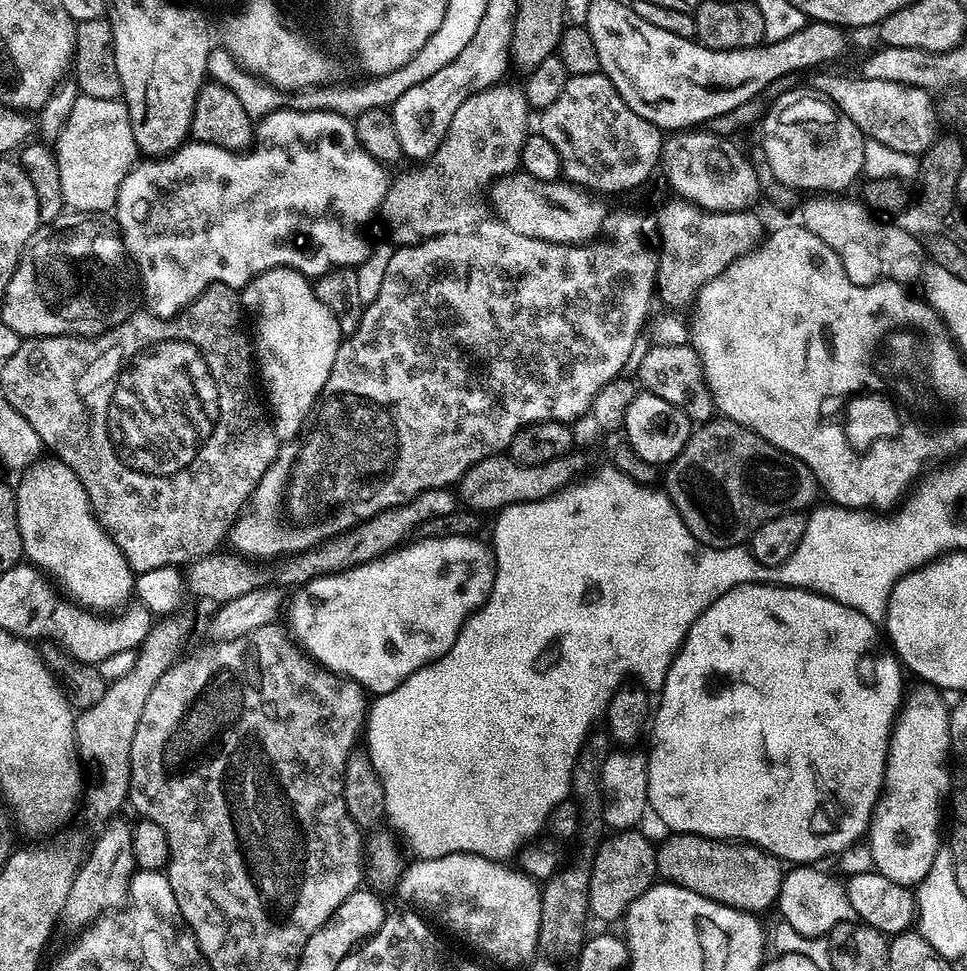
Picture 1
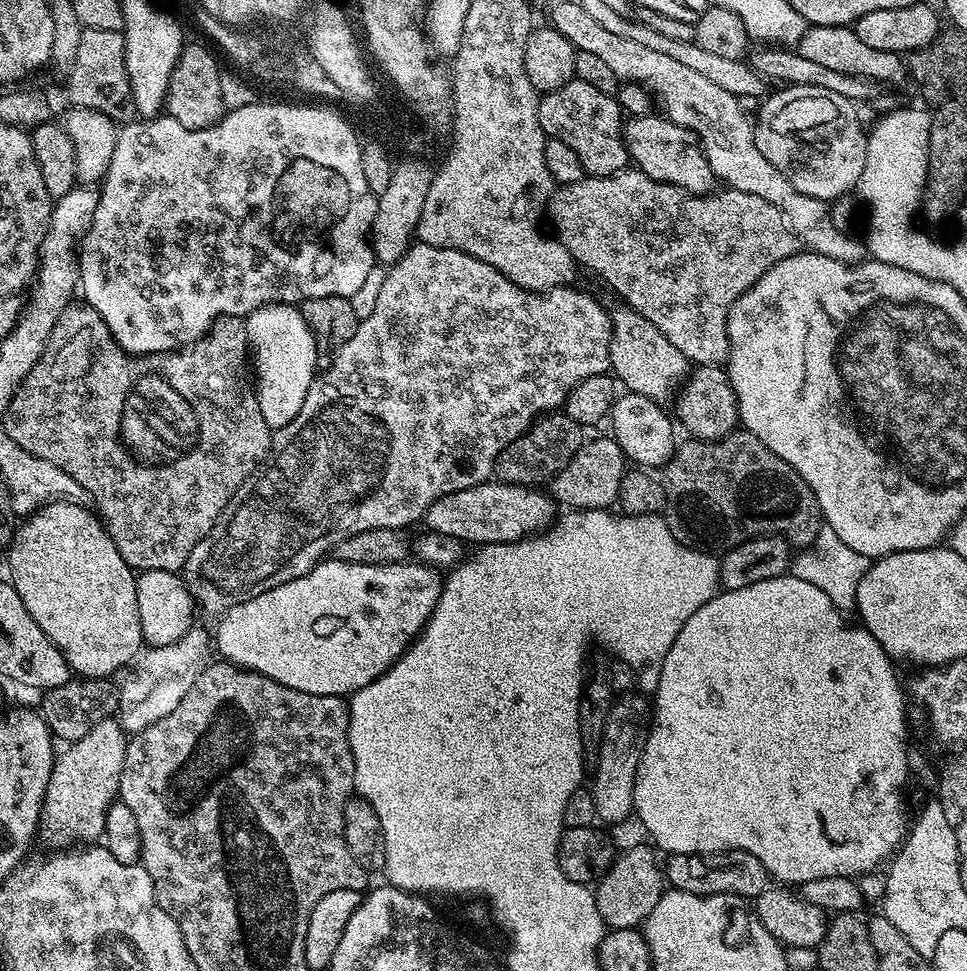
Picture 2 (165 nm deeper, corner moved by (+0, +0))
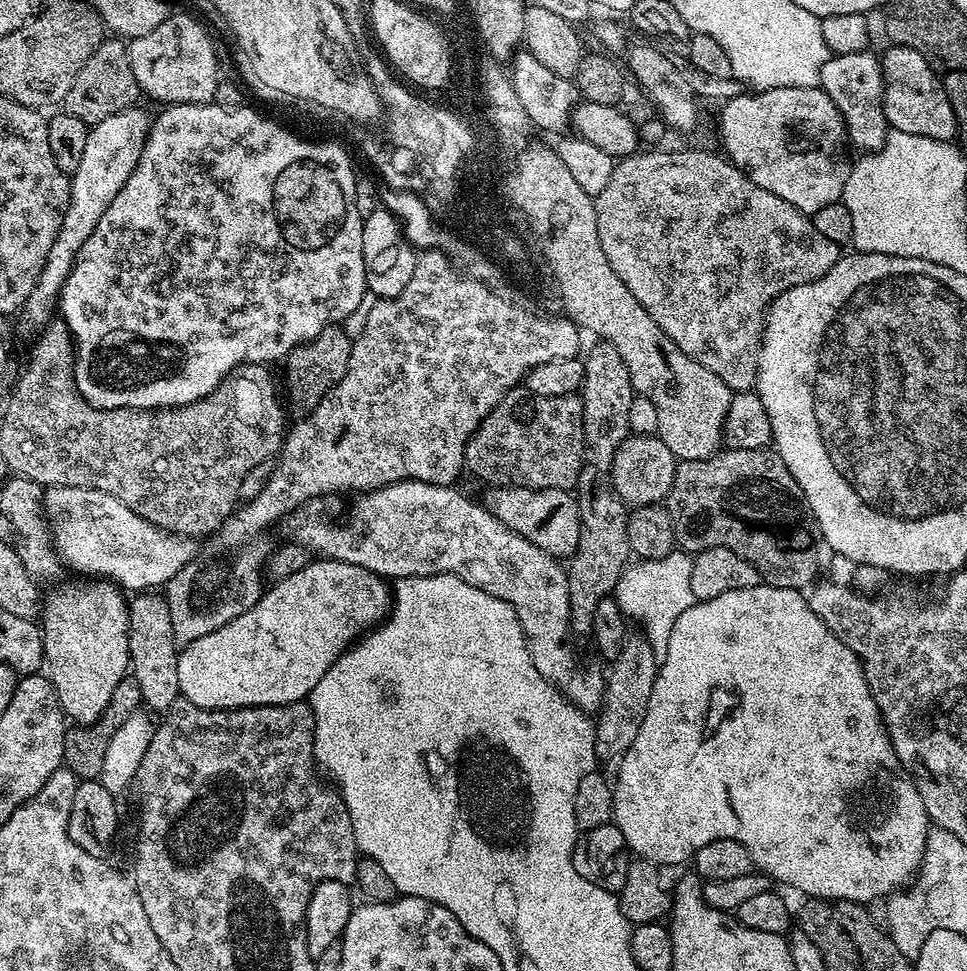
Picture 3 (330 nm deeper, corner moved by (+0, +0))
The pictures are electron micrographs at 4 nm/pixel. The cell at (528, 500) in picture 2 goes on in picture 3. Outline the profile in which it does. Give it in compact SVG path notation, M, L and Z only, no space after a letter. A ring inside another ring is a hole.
M492 486L487 489L488 493L482 497L482 503L498 522L502 522L514 534L522 534L534 546L546 550L546 554L557 558L571 558L578 550L578 540L580 538L580 505L576 502L576 497L571 491L562 488L502 488Z

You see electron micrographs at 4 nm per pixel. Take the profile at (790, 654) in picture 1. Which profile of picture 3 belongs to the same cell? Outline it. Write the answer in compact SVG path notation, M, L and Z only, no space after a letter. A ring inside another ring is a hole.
M761 582L753 588L730 590L726 594L718 594L718 598L698 600L690 606L690 610L682 610L682 614L678 614L678 622L674 622L674 630L670 630L670 646L666 646L666 654L658 664L654 690L650 694L650 702L646 706L646 718L642 722L642 730L638 730L638 738L634 738L634 742L630 742L630 750L626 750L626 754L620 757L618 767L620 767L620 773L617 774L616 780L614 776L614 787L612 789L612 797L614 798L612 820L618 826L618 830L622 830L629 849L637 857L643 858L657 866L680 864L683 860L691 861L695 852L700 849L700 784L724 784L724 800L731 798L732 812L735 816L740 816L740 832L725 834L723 839L742 842L746 846L746 850L750 850L753 865L763 875L776 882L781 880L782 883L789 884L790 887L797 888L800 892L805 892L803 894L805 897L819 898L829 902L856 900L859 904L867 905L869 901L879 900L887 897L889 894L895 893L897 890L903 889L913 879L914 870L919 869L920 864L923 862L927 834L930 829L930 819L926 806L923 805L920 799L915 783L906 775L904 767L900 764L900 760L892 748L892 743L888 737L888 729L884 727L884 722L880 718L880 708L874 702L872 692L868 689L868 683L864 677L860 659L854 655L848 644L843 644L832 633L830 626L826 626L823 618L818 614L814 614L814 610L808 605L808 596L798 588L779 588L778 586L770 586Z

